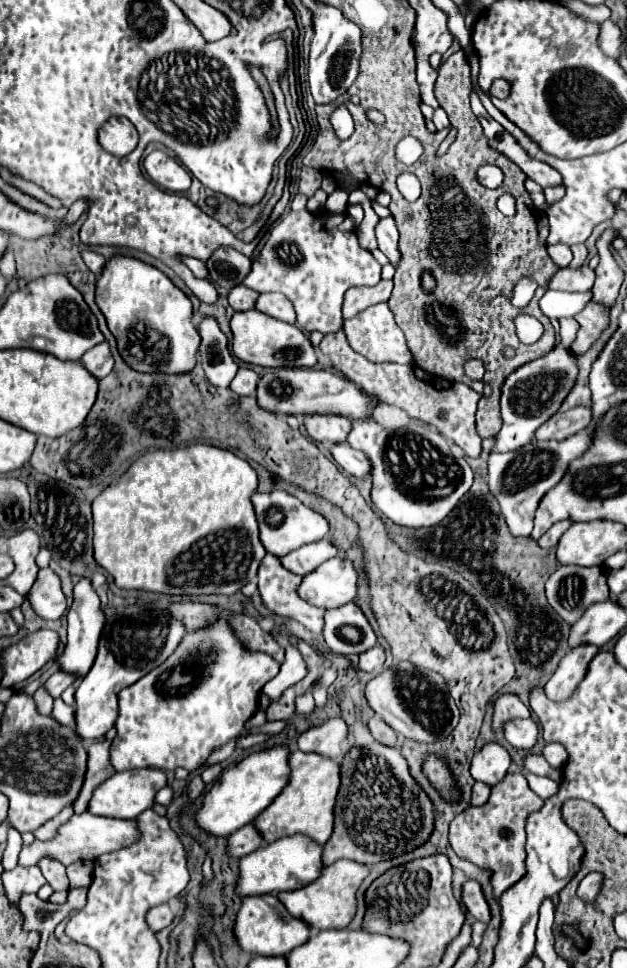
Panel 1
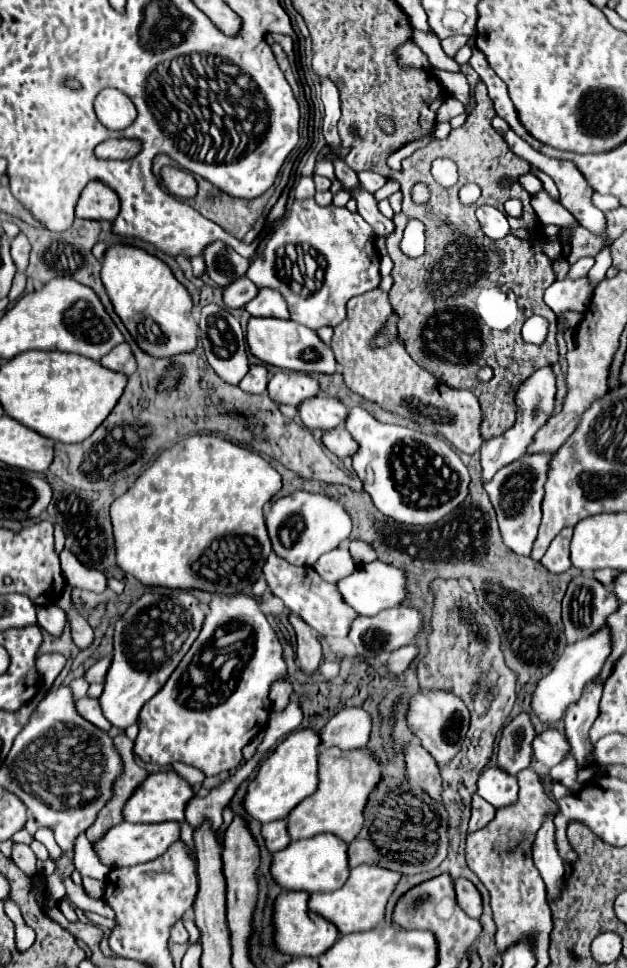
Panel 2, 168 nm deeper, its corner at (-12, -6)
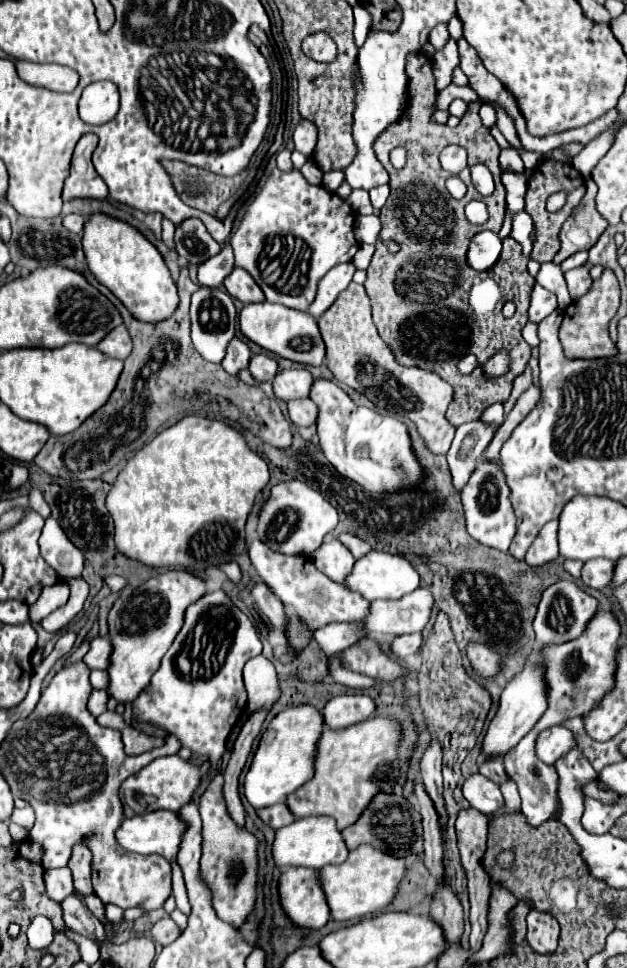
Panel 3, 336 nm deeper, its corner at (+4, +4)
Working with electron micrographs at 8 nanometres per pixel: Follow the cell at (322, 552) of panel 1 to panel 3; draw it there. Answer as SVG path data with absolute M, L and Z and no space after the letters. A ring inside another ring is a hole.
M336 538L326 540L316 552L312 552L310 558L312 564L334 582L342 582L344 576L348 576L348 572L352 570L352 564L356 562L348 548L344 548Z

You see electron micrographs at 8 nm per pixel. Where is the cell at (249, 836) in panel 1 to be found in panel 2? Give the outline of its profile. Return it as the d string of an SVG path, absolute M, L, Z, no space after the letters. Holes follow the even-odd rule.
M276 820L268 822L262 826L262 836L266 840L266 848L274 854L290 844L290 834L288 834L288 822L286 820Z

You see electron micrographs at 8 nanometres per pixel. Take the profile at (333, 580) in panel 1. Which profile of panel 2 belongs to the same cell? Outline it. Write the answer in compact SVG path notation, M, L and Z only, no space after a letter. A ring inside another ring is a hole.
M380 560L376 562L370 562L370 564L364 564L360 566L354 574L342 578L338 582L338 590L342 594L342 598L362 616L374 616L378 614L380 610L386 610L386 608L394 608L394 606L400 606L406 596L408 596L408 590L406 590L406 574L396 568L396 566L390 566L390 564L384 564Z

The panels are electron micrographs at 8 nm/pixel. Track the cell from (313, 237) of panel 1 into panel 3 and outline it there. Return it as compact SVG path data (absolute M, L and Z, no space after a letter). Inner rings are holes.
M276 168L266 180L264 188L246 202L244 211L238 230L230 236L230 246L236 256L236 266L250 272L268 302L306 312L316 298L322 276L336 264L350 262L358 250L358 242L352 234L356 220L354 210L334 192L326 192L322 186L308 184L298 170L280 172Z

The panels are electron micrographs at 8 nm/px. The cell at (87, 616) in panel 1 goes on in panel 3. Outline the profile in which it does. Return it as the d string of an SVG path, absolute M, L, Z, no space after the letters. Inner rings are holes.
M46 520L42 536L40 536L40 552L42 558L52 564L52 568L62 578L78 578L84 570L84 554L66 540L62 528L54 520Z

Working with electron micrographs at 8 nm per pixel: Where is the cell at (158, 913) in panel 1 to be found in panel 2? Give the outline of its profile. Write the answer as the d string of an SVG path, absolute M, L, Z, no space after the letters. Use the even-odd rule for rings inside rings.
M180 920L180 922L176 922L176 924L172 926L170 942L176 942L176 944L188 944L188 932L186 932L186 928L184 928L182 920Z

